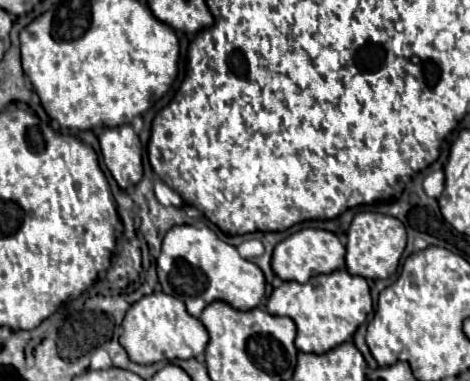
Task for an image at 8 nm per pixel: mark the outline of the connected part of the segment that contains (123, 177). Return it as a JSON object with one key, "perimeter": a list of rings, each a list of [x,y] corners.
{"perimeter":[[[125,124],[117,128],[105,128],[99,136],[105,166],[113,174],[121,190],[135,186],[143,176],[141,166],[141,142],[135,130]]]}

